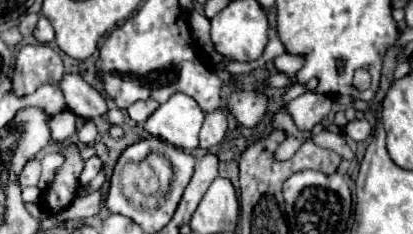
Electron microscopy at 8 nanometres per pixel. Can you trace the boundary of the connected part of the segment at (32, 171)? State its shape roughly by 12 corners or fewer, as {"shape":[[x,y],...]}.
{"shape":[[29,160],[19,176],[21,188],[37,186],[41,162]]}

